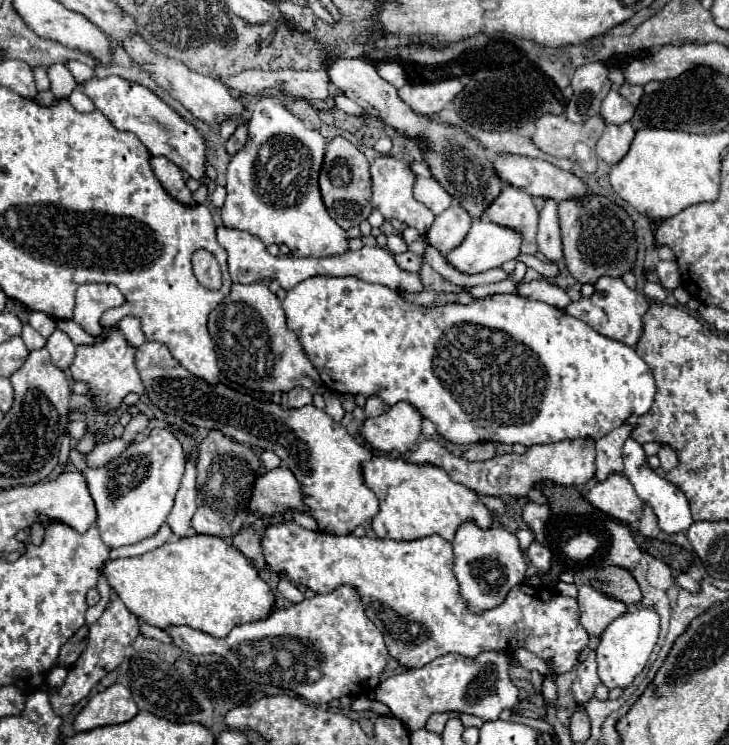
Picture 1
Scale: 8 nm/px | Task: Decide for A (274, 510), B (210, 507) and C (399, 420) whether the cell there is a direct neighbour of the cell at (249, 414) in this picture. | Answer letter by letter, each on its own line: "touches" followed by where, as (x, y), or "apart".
A: touches (300, 485)
B: touches (230, 437)
C: touches (365, 444)

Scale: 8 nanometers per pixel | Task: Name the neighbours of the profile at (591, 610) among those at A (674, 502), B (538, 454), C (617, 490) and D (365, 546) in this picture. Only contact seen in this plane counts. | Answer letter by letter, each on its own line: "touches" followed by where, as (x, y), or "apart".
A: apart
B: apart
C: apart
D: touches (579, 618)

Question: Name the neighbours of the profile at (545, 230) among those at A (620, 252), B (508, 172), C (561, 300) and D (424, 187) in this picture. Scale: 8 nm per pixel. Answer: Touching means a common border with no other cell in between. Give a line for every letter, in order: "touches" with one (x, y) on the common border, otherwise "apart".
A: touches (560, 232)
B: touches (552, 199)
C: apart
D: apart

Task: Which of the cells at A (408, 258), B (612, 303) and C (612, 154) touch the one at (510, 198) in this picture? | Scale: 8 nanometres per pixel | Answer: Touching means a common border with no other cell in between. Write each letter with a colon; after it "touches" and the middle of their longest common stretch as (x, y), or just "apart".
A: apart
B: apart
C: apart

